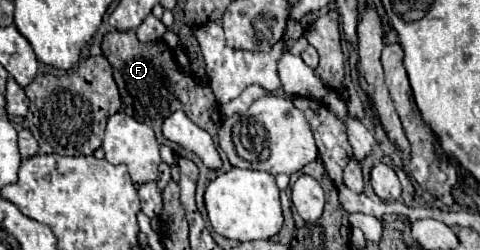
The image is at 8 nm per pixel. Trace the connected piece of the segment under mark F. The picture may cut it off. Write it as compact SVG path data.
M113 30L113 32L107 32L105 38L103 38L103 54L105 58L109 60L111 68L113 68L113 76L115 76L115 82L117 82L117 88L121 92L121 102L123 102L123 112L129 114L131 118L137 118L139 122L145 122L147 126L151 126L155 130L155 136L157 136L157 142L159 144L167 144L169 148L177 148L173 150L177 156L183 156L183 158L189 158L197 164L199 168L199 180L197 180L197 208L203 216L207 216L205 212L205 206L203 206L203 194L205 194L205 188L211 180L215 180L217 172L215 170L209 170L207 166L203 166L203 162L179 148L177 144L169 142L163 138L161 134L161 124L163 120L173 112L173 110L185 110L189 116L191 116L191 104L193 104L193 122L207 130L213 140L217 140L217 132L221 128L221 112L219 112L219 104L215 102L213 94L209 88L201 86L193 76L187 76L185 72L181 72L181 68L177 66L171 50L165 46L165 42L161 40L155 40L155 42L145 42L141 44L135 36L133 30L127 30L127 32L119 32L119 30Z

